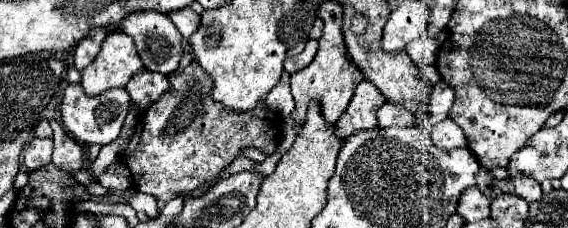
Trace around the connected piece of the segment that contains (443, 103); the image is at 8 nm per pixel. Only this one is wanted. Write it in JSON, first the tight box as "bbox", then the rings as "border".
{"bbox":[415,80,455,132],"border":[[[443,80],[437,82],[433,86],[433,92],[431,92],[427,106],[423,108],[423,114],[419,116],[419,122],[415,122],[415,124],[429,132],[437,122],[447,118],[453,102],[455,102],[455,90],[449,88],[449,84],[445,84]]]}

